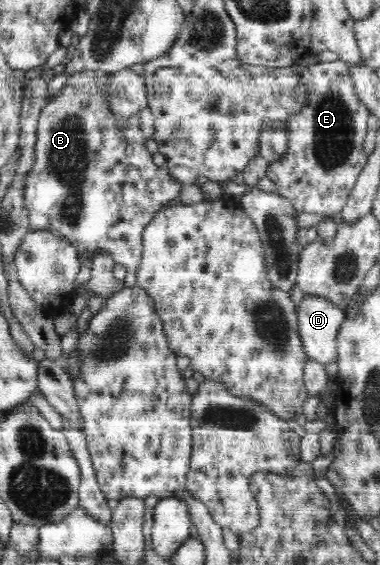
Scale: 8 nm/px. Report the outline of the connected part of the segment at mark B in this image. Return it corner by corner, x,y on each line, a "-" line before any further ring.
93,70
68,74
66,86
42,108
34,146
34,166
24,184
24,204
28,209
30,229
54,231
78,249
78,256
87,250
91,260
96,251
106,250
116,264
124,266
128,272
136,272
143,255
145,226
166,203
178,198
184,186
168,174
166,167
156,166
153,155
146,150
139,115
124,121
110,112
105,99
105,84
110,77
111,74

